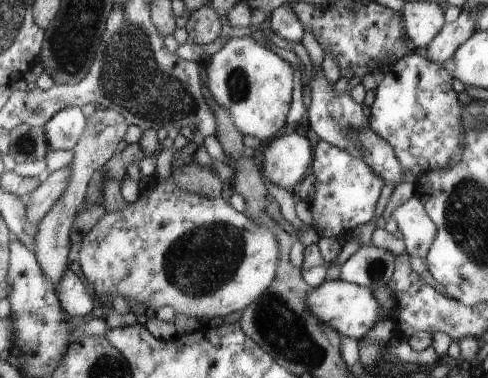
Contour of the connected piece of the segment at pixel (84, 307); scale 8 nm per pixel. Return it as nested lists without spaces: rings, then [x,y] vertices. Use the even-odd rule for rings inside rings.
[[[67,267],[56,283],[55,291],[61,301],[63,309],[68,315],[81,317],[93,311],[98,298],[92,298],[87,294],[87,285]]]

